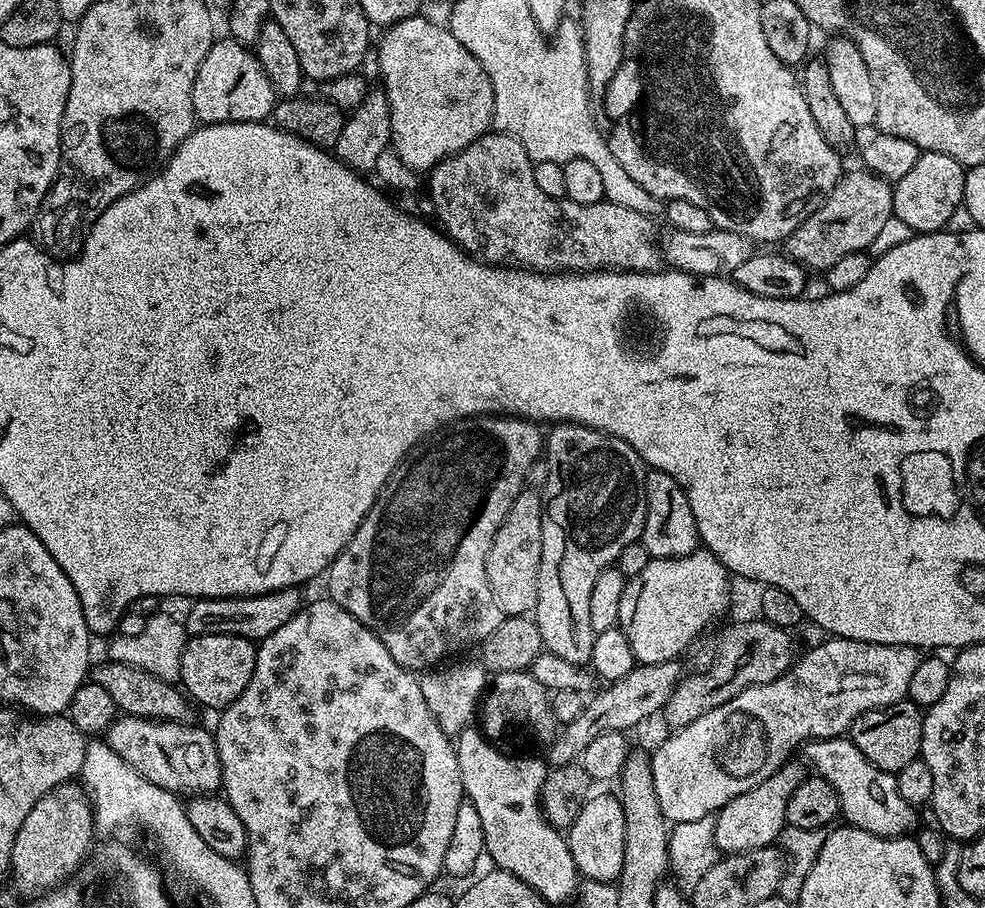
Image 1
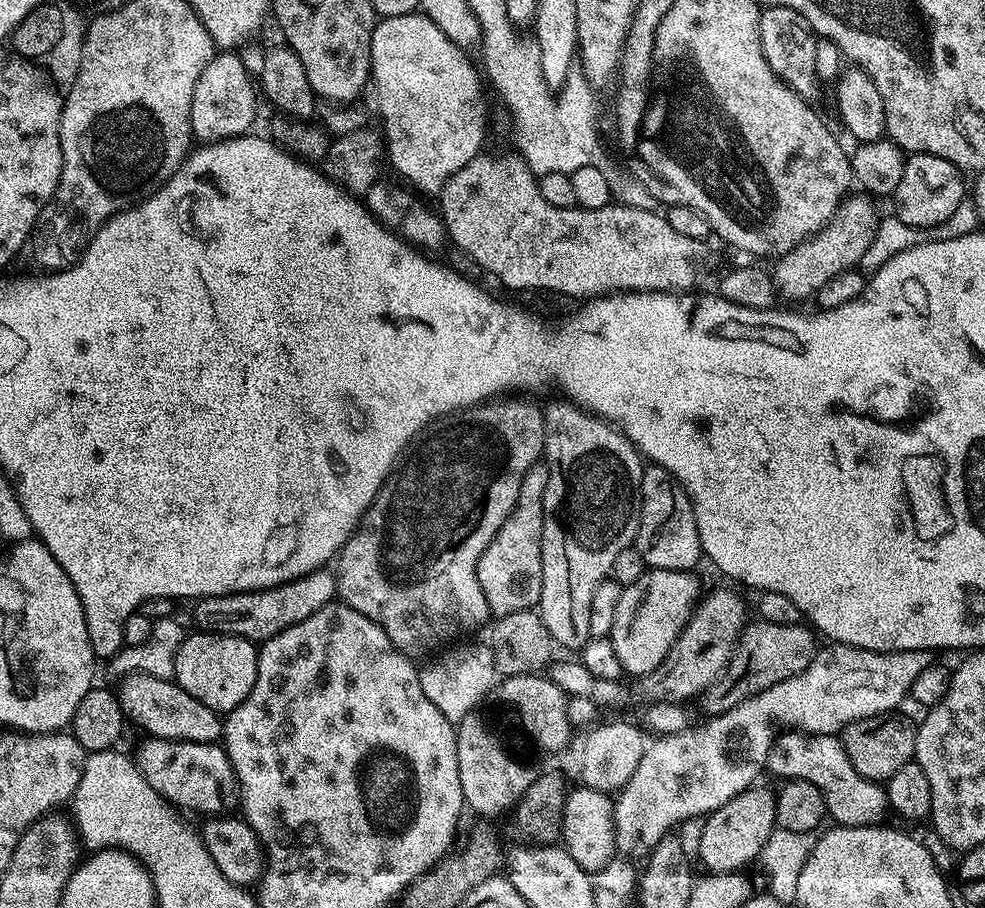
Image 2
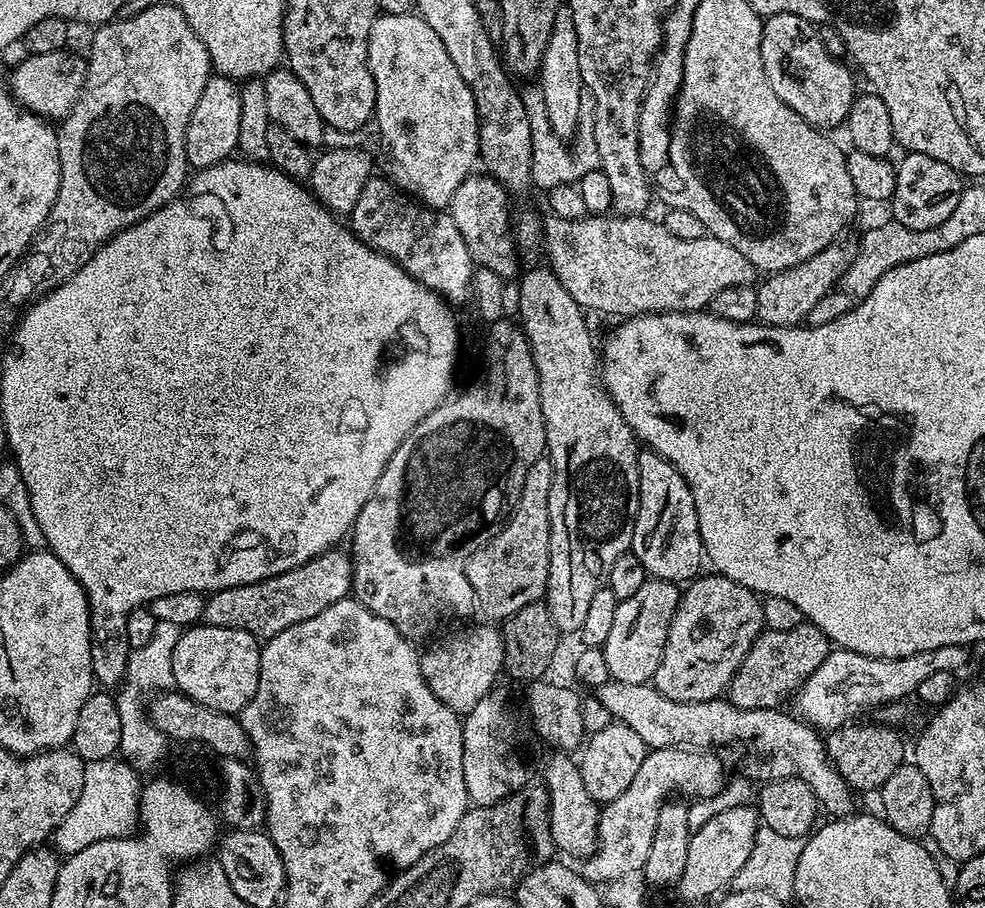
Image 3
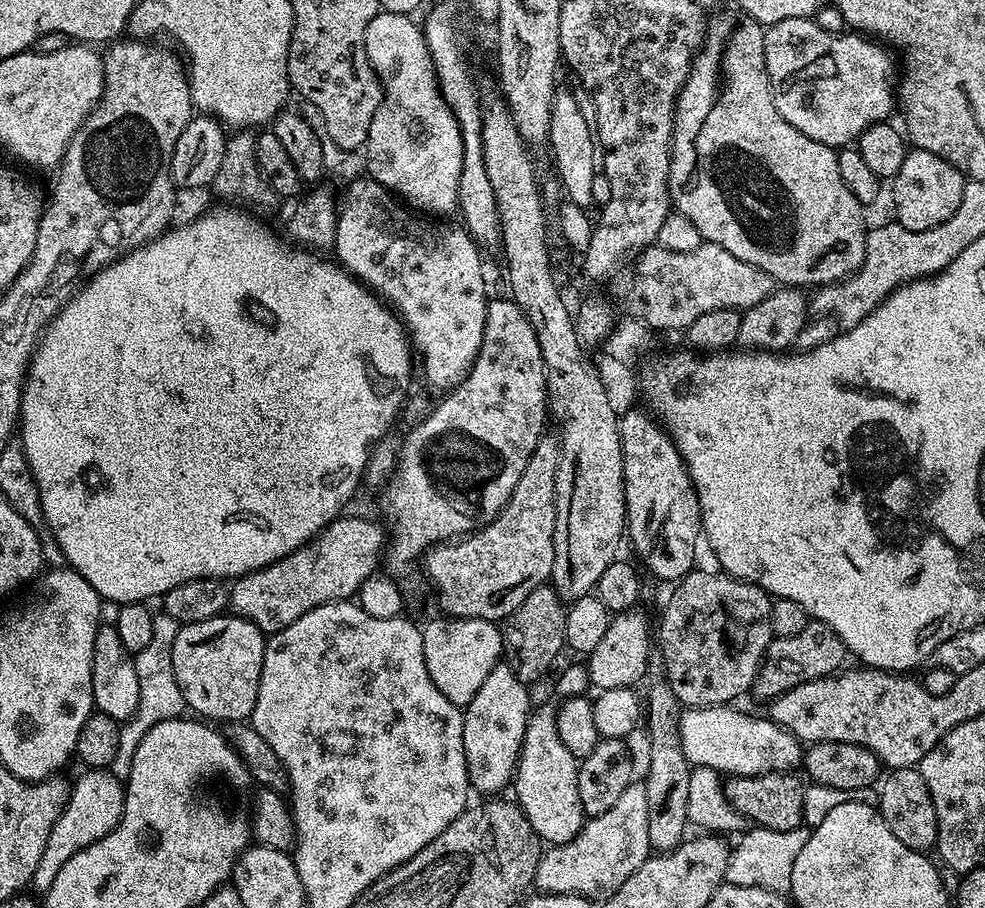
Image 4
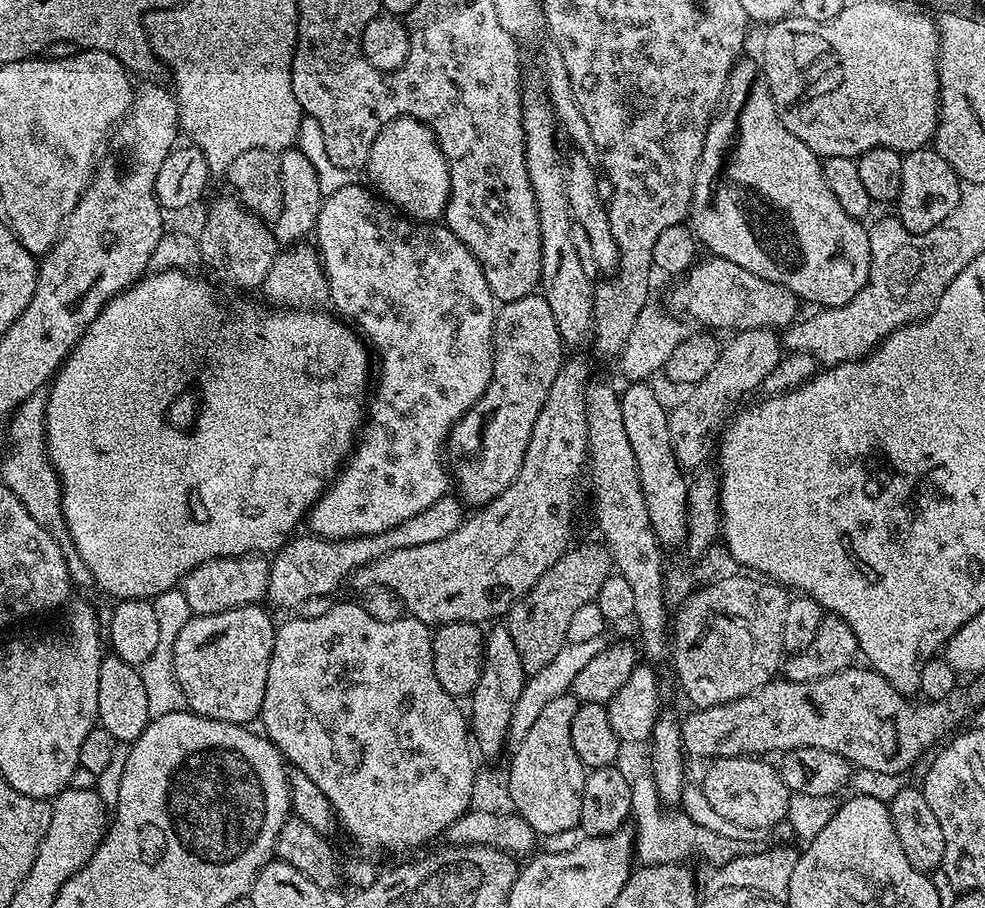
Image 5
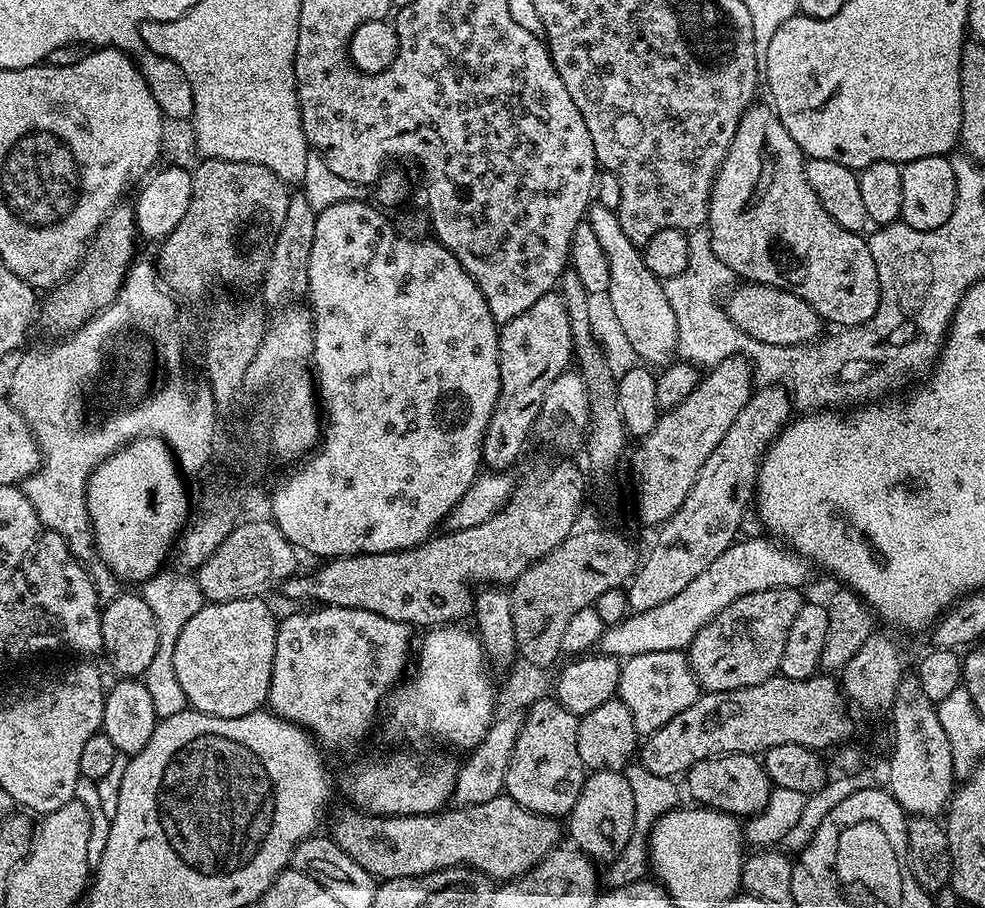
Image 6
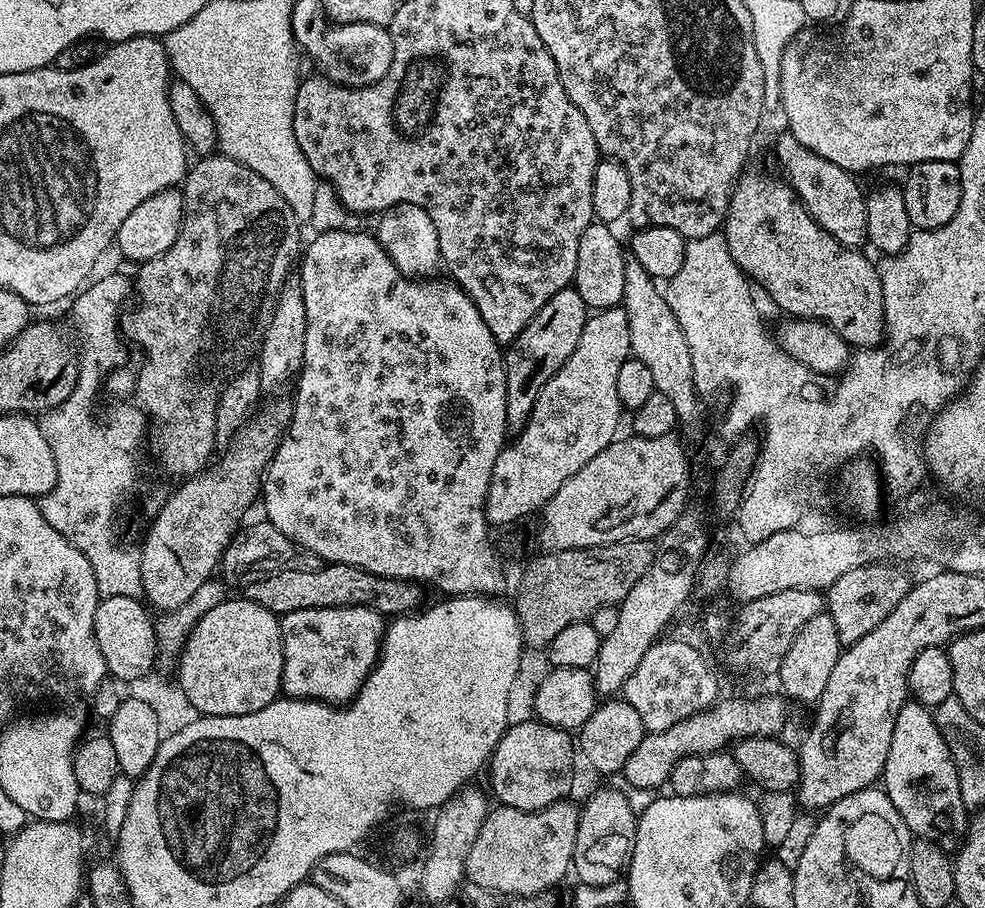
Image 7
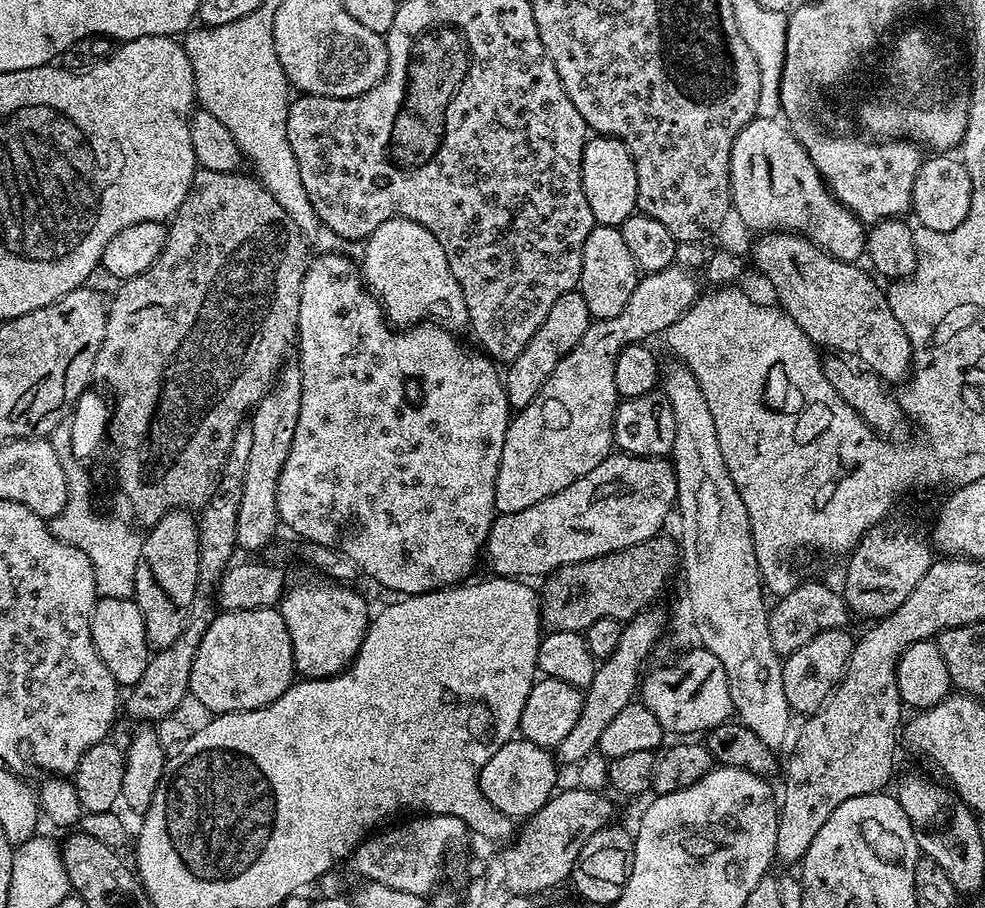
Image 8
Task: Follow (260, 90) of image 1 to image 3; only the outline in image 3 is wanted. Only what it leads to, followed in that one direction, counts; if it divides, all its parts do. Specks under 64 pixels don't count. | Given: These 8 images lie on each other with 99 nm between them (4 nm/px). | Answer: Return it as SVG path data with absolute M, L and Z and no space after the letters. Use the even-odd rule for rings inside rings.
M219 74L209 75L206 86L202 86L202 94L198 97L198 106L194 106L194 114L190 114L190 122L186 126L186 158L192 170L209 168L229 159L237 151L238 121L242 119L242 102L237 81Z

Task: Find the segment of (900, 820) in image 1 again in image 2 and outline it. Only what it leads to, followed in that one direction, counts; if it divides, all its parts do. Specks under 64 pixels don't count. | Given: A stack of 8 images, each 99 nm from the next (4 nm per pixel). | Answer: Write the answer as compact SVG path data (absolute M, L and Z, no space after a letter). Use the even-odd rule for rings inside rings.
M784 730L775 737L768 750L767 771L784 780L805 780L818 790L824 799L829 817L845 828L866 828L881 823L889 811L888 793L875 780L862 778L846 758L846 752L835 735L813 736L811 732Z

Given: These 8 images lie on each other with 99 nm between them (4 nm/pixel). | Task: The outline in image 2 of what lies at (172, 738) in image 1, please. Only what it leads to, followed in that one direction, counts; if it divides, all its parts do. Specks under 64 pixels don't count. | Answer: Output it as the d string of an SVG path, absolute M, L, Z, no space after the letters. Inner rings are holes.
M155 738L145 739L140 753L135 753L134 759L140 766L140 773L154 786L154 790L163 796L169 804L177 809L185 808L188 812L205 812L208 818L216 818L238 800L238 785L236 774L232 768L228 753L224 751L219 743L203 744L202 742L186 742L185 740L157 740Z

